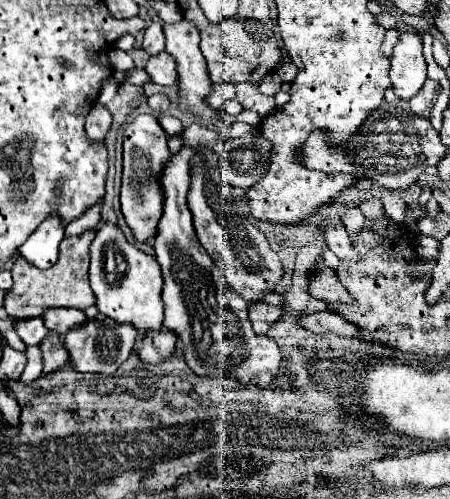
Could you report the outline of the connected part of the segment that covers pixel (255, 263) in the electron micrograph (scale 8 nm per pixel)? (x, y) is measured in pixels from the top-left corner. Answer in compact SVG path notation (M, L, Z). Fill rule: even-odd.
M194 122L188 130L182 132L184 144L200 148L192 158L192 184L188 194L188 206L194 216L196 238L204 246L204 250L212 256L214 264L224 272L228 286L238 292L248 304L262 302L262 298L274 292L280 282L284 268L276 252L272 252L266 236L252 224L252 218L244 214L244 210L230 196L232 186L226 186L220 178L220 162L214 144L218 144L218 132L212 126L202 126Z

